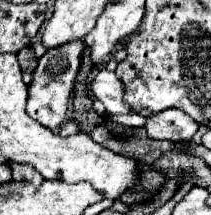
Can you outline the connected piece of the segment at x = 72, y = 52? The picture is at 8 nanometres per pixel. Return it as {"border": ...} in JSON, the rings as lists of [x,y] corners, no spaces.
{"border":[[[73,40],[67,44],[61,44],[57,48],[49,48],[43,58],[39,58],[39,66],[33,72],[33,84],[29,86],[29,98],[27,98],[27,114],[35,118],[39,124],[47,126],[49,130],[57,130],[67,112],[67,102],[75,84],[77,70],[81,66],[81,56],[85,52],[83,40]]]}

